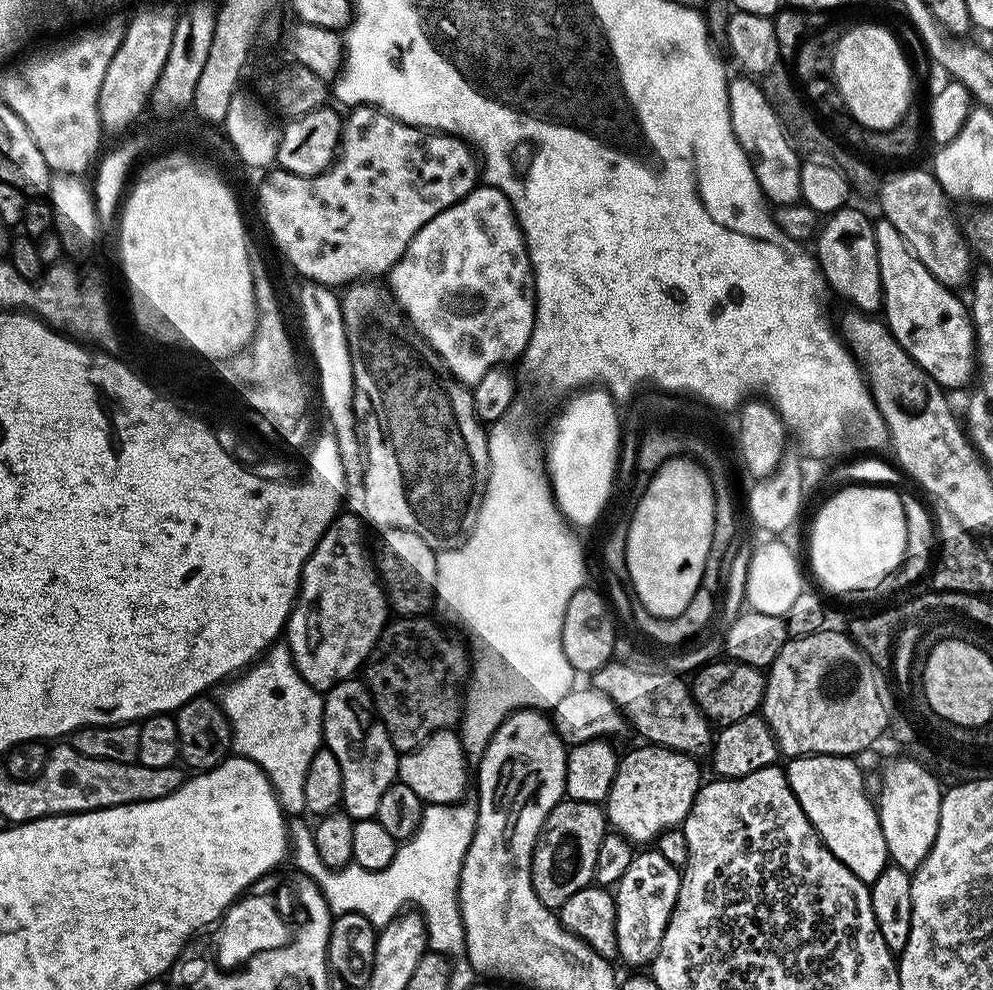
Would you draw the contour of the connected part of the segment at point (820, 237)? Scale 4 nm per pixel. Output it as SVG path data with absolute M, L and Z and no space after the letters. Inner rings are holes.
M845 206L827 217L828 220L819 225L814 236L814 255L816 263L820 265L821 272L827 287L832 288L844 300L849 300L851 307L858 312L876 314L881 311L884 299L882 298L882 274L878 270L878 246L876 245L876 225L873 217L868 217L860 208Z

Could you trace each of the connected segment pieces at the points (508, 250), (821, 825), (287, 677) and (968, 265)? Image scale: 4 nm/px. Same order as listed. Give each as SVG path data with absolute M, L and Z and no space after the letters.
M477 186L472 189L470 194L466 194L466 198L462 198L454 206L442 210L442 214L430 218L430 222L426 222L426 226L422 226L422 230L418 230L418 234L414 234L410 246L402 254L399 262L386 273L386 284L400 311L407 316L408 323L438 353L444 365L452 371L455 380L460 380L469 386L482 382L482 378L486 378L486 374L491 368L511 365L511 360L519 361L524 355L526 346L530 342L530 334L536 325L536 287L532 277L532 263L528 260L528 247L524 241L524 232L520 229L520 223L516 221L516 212L506 198L506 194L502 194L502 190L497 188Z
M813 754L810 756L797 756L789 759L786 764L790 790L794 790L794 798L798 798L798 806L810 818L810 826L822 838L822 842L850 870L862 881L863 884L872 885L882 874L882 870L888 867L888 847L886 838L882 838L882 826L880 825L880 814L877 805L868 797L868 792L864 789L864 776L860 773L857 761L851 756L829 756L827 754Z
M284 642L273 644L255 664L245 668L235 678L229 679L223 688L224 693L218 696L218 703L232 724L232 752L245 756L247 760L258 765L272 783L272 789L280 800L280 807L289 817L299 817L306 809L306 770L310 766L310 758L314 758L314 754L322 747L323 695L304 681L292 661L292 652Z
M912 168L909 172L900 172L897 176L890 177L885 184L883 181L879 185L879 200L880 208L884 211L881 212L883 219L888 220L890 226L898 230L898 234L902 234L902 238L908 243L908 248L916 255L918 262L922 262L922 266L926 266L926 270L930 270L930 274L934 274L938 282L948 285L953 290L959 289L959 284L969 283L970 273L974 268L974 265L972 266L973 253L970 251L968 241L964 238L961 225L952 217L951 210L947 208L947 204L950 204L949 197L944 195L942 186L936 181L931 171L924 169L923 172L920 168Z

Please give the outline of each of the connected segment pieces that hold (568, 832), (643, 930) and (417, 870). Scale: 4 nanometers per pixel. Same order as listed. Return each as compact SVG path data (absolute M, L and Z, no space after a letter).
M565 798L550 810L532 851L532 885L548 908L558 910L570 894L589 887L596 879L598 846L602 846L610 825L599 803Z
M640 850L633 855L626 874L614 885L616 897L616 934L617 957L632 967L640 970L651 965L658 954L658 946L662 946L662 934L666 934L666 926L670 922L670 914L678 902L681 869L672 865L657 850Z
M470 802L458 804L430 804L422 814L422 822L410 839L403 841L394 854L394 862L386 866L386 870L371 872L362 866L351 863L345 868L331 868L318 858L318 850L314 846L312 828L303 824L303 819L296 818L290 824L290 860L296 863L296 872L309 876L322 890L328 908L336 916L347 912L362 914L362 918L370 918L377 930L384 929L396 916L409 908L423 916L428 931L428 947L433 952L440 952L449 958L463 957L464 923L460 917L460 875L462 862L466 858L466 850L470 850L470 842L476 833L476 804Z

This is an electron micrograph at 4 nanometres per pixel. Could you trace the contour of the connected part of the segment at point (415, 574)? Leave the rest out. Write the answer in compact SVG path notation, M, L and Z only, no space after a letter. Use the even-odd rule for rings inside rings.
M385 528L379 533L380 549L374 552L374 567L384 585L391 611L397 617L428 616L436 603L437 549L418 534L401 528Z

